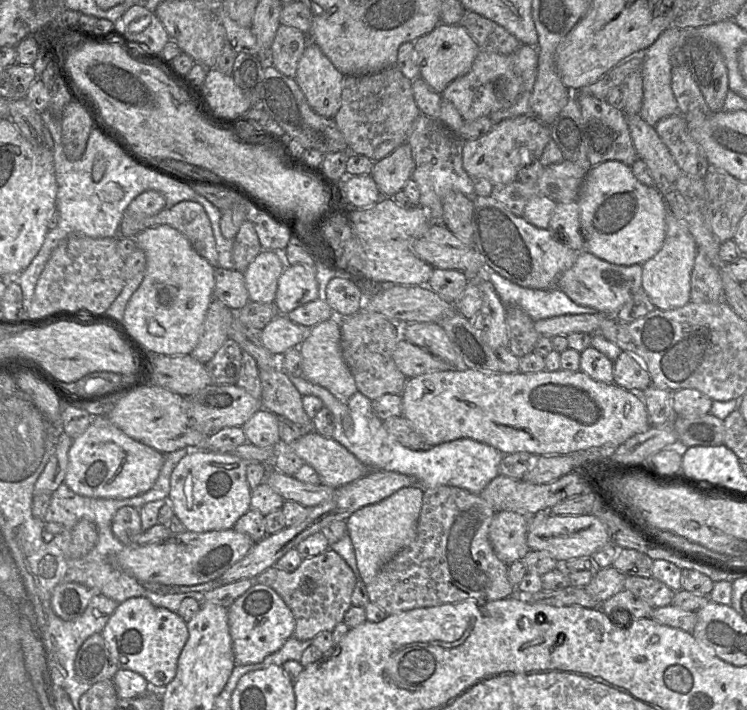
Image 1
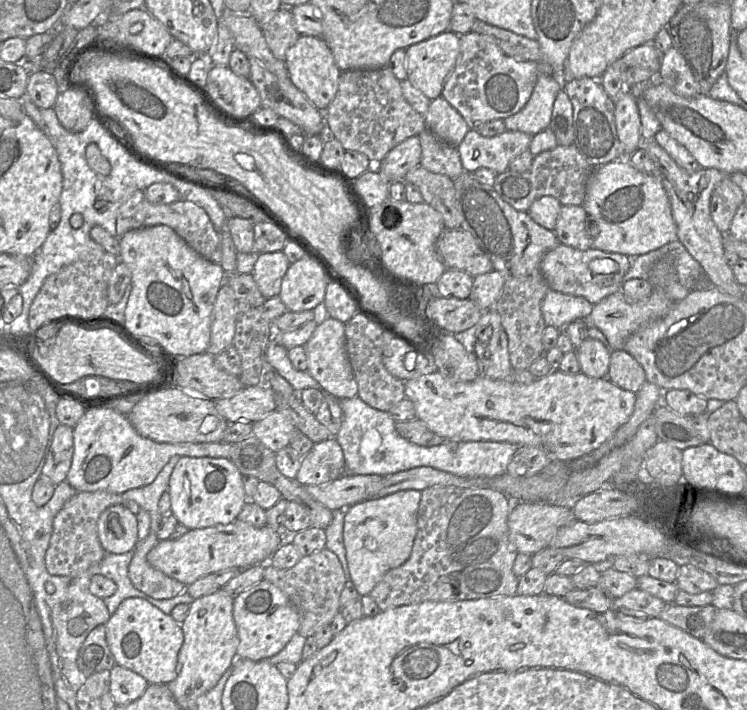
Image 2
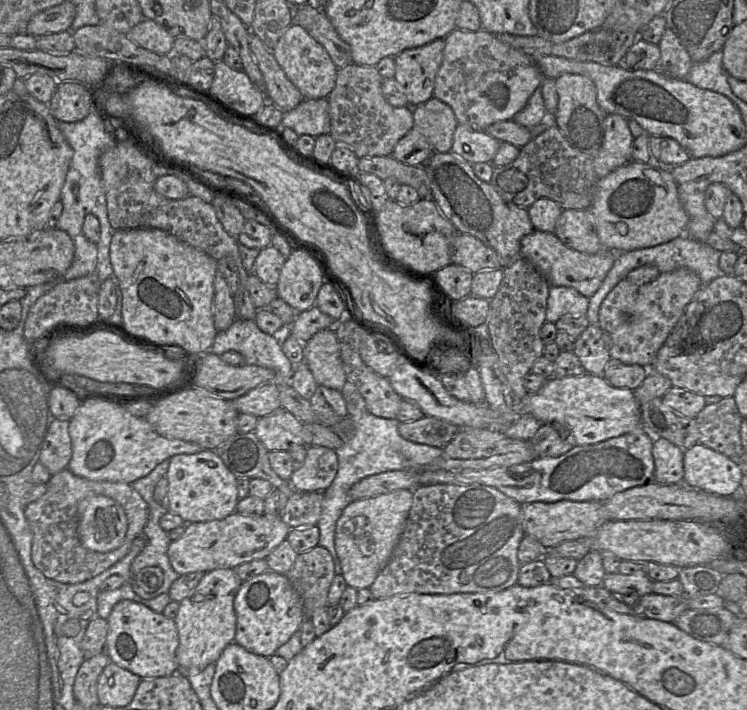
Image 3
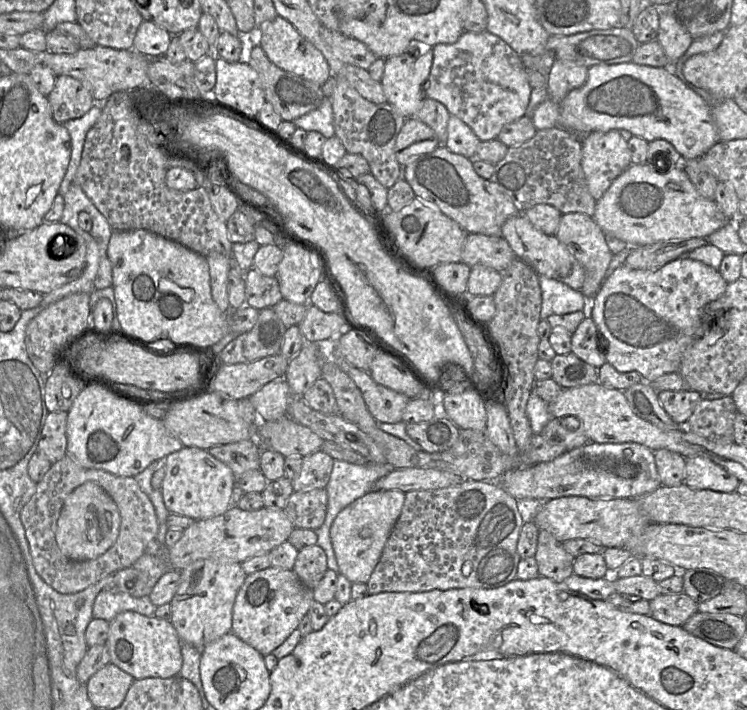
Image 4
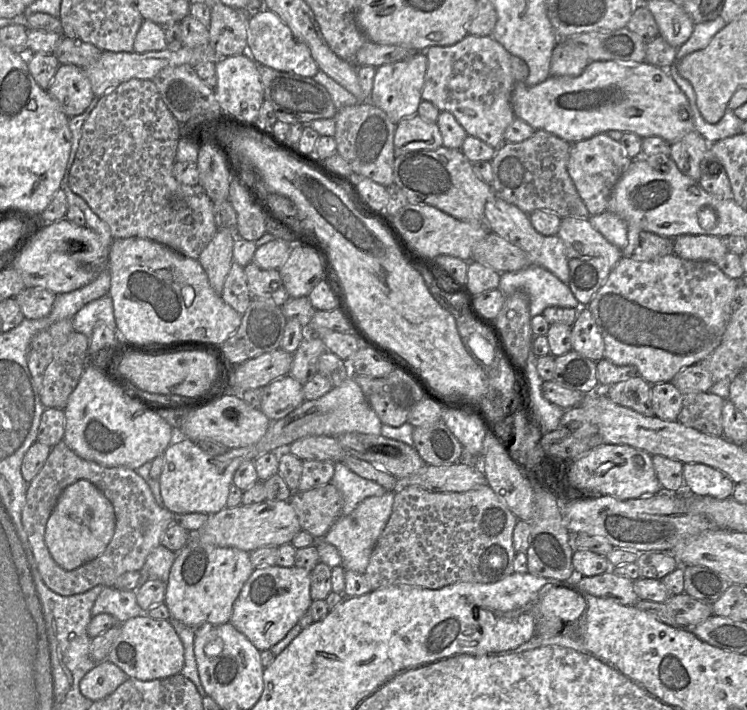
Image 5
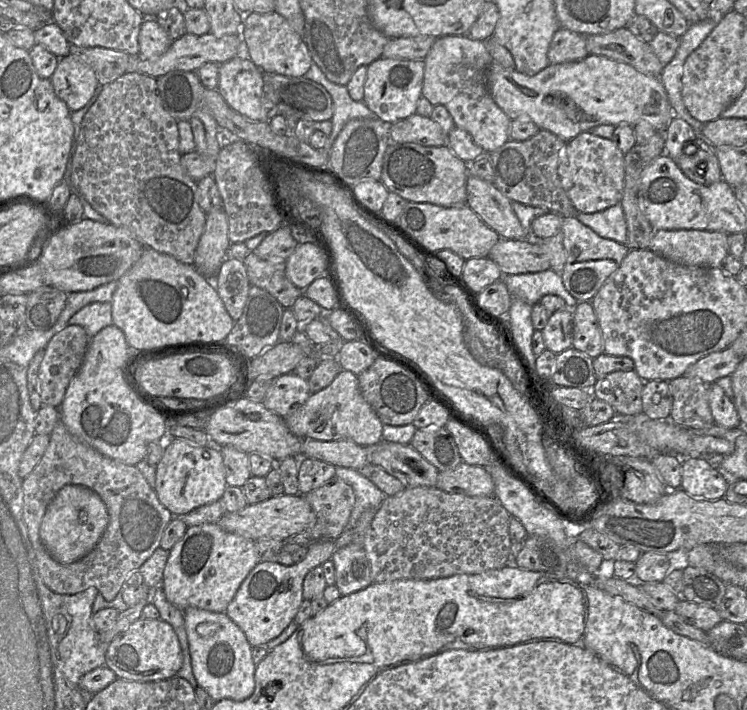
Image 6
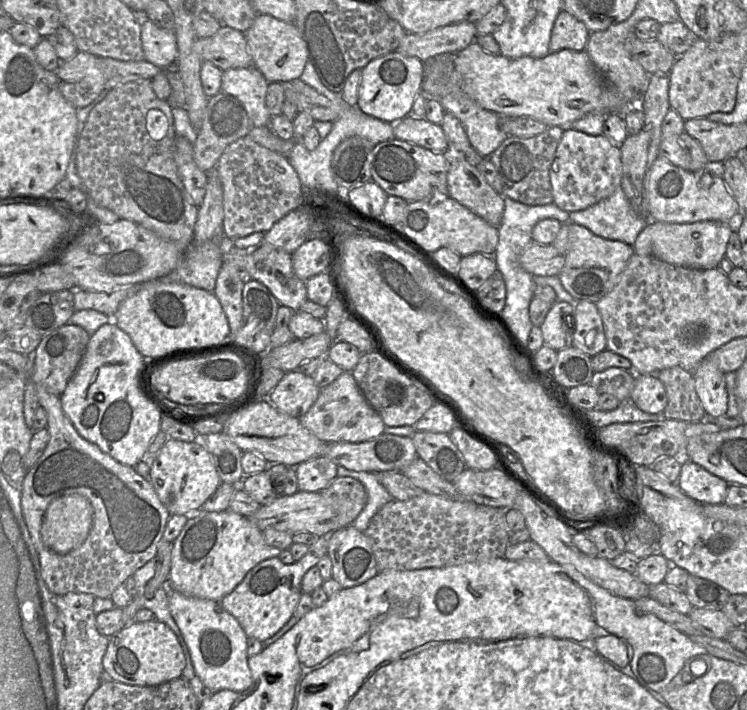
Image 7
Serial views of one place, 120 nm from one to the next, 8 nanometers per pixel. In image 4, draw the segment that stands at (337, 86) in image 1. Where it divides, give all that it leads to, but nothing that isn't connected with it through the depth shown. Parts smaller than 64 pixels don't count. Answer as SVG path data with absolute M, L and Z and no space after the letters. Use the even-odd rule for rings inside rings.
M277 16L275 19L256 27L254 42L264 50L269 60L280 69L293 73L319 86L322 86L331 71L323 54L286 19Z

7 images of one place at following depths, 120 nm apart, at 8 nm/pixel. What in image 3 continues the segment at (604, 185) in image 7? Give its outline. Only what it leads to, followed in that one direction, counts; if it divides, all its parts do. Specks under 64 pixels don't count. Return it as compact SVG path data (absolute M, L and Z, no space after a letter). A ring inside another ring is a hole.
M608 114L604 128L604 143L593 158L598 179L632 160L632 145L635 139L629 128L628 119L619 114Z

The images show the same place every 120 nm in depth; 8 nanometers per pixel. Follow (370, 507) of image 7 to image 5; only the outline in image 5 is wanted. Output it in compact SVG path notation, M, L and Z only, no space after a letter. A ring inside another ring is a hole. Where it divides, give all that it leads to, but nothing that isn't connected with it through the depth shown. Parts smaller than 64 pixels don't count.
M343 462L335 463L331 483L343 495L342 516L349 515L367 497L381 496L386 493L386 490L381 485L360 477L352 472Z

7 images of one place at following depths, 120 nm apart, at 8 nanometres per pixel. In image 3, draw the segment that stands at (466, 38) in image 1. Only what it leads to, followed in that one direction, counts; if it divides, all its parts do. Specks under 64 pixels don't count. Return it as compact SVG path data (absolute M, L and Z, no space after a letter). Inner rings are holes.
M444 39L407 49L395 57L394 79L402 86L410 107L433 97L436 74L443 60Z

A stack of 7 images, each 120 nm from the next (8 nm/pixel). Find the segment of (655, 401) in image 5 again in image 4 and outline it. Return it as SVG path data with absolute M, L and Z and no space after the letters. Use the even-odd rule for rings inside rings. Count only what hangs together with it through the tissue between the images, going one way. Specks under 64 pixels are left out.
M666 390L658 393L658 399L671 419L680 427L686 427L689 417L702 399L702 395L693 390Z

